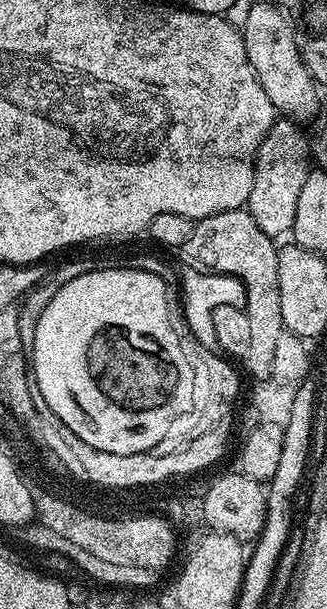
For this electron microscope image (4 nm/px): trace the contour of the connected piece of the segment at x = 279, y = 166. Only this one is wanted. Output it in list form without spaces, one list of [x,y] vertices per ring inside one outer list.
[[[277,120],[267,132],[263,140],[260,152],[253,168],[253,183],[251,184],[251,196],[247,203],[247,209],[251,220],[267,232],[271,239],[280,239],[280,234],[288,235],[295,224],[295,208],[299,204],[299,192],[303,189],[303,180],[307,180],[311,169],[311,138],[300,130],[298,123],[293,120]]]

